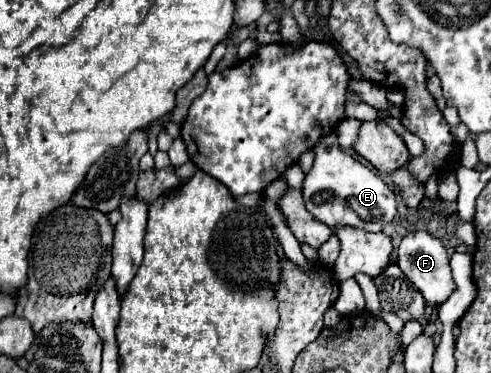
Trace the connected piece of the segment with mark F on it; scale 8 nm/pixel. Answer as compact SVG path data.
M408 232L400 240L398 262L396 264L414 282L414 286L422 292L426 304L430 304L434 308L440 306L450 296L450 292L454 290L454 280L452 280L452 274L450 274L448 252L446 252L444 244L438 238L430 236L428 232Z

